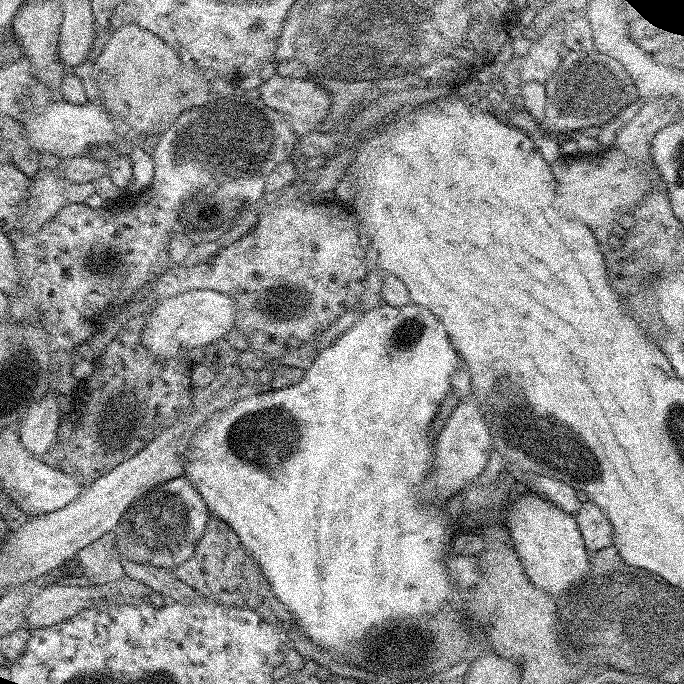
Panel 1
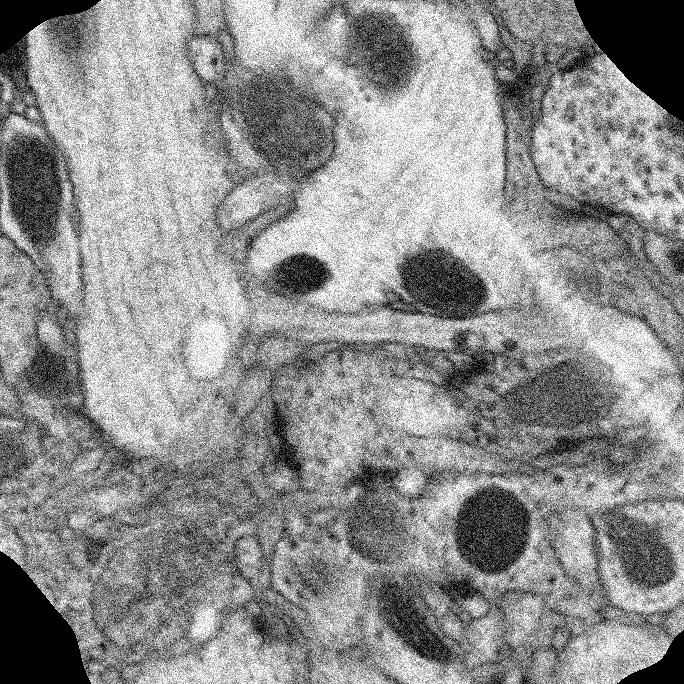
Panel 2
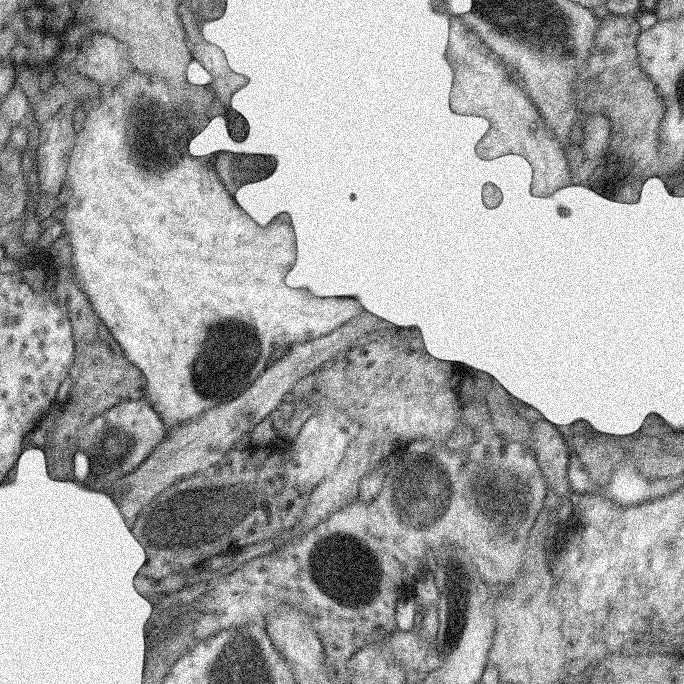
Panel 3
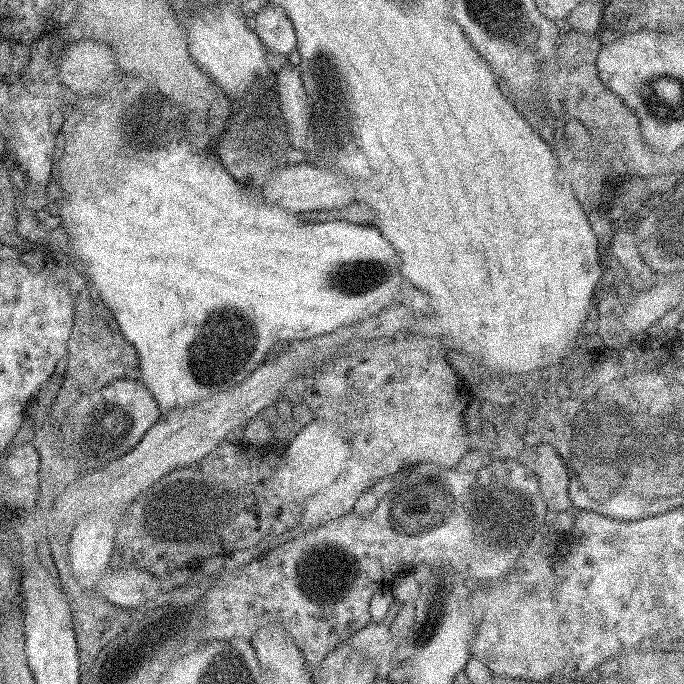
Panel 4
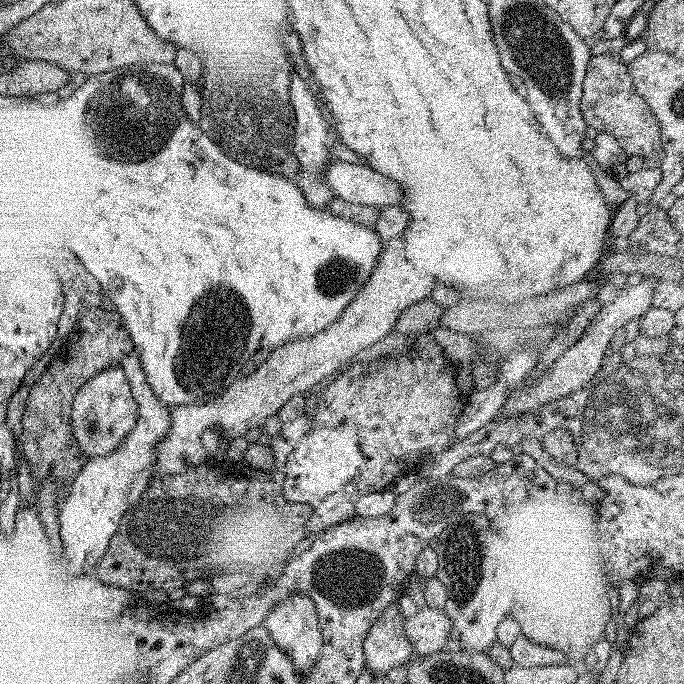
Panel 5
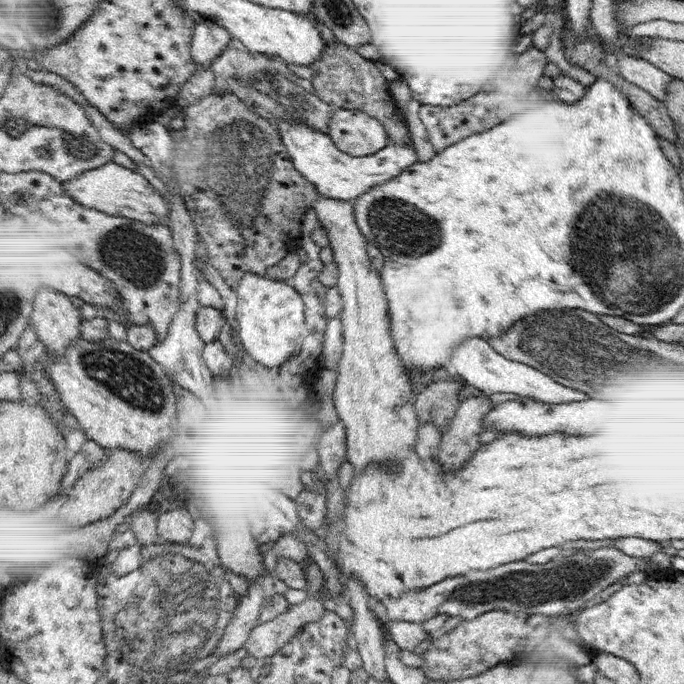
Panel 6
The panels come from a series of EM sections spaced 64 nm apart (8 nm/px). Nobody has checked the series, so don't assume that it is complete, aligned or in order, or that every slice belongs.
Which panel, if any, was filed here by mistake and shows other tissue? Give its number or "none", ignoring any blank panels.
none

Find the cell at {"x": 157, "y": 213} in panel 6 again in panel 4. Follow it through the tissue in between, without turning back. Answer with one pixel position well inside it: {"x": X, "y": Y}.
{"x": 281, "y": 664}

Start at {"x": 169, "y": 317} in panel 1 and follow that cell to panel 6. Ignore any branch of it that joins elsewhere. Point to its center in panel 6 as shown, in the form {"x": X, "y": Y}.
{"x": 272, "y": 321}

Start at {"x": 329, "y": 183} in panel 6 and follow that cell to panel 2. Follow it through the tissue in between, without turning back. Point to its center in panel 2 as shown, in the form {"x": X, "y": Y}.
{"x": 625, "y": 339}

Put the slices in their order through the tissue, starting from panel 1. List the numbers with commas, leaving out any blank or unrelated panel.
1, 4, 3, 2, 5, 6

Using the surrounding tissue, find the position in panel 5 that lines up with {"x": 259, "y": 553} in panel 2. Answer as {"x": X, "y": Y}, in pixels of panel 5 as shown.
{"x": 548, "y": 453}

